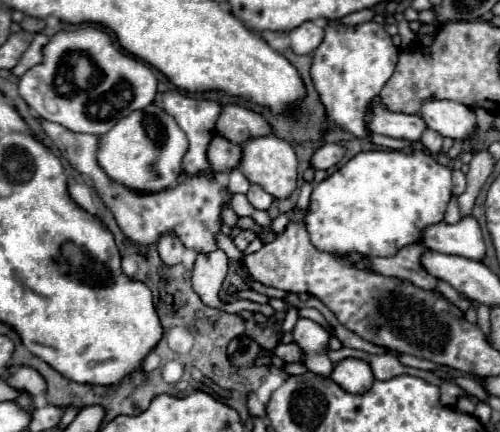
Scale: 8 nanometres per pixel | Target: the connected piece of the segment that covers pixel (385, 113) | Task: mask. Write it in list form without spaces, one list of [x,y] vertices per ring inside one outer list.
[[[372,99],[372,123],[368,129],[372,133],[380,133],[394,139],[406,139],[406,141],[420,141],[424,131],[428,129],[424,119],[420,115],[404,115],[404,113],[392,113],[380,105],[380,99]]]

